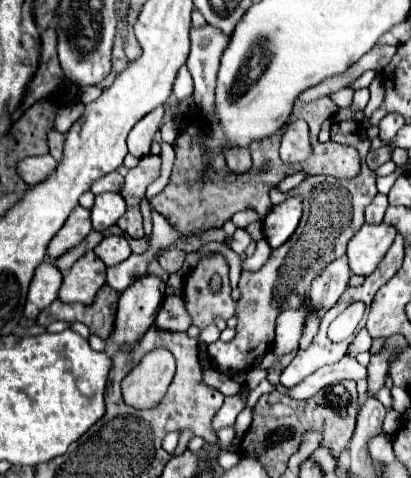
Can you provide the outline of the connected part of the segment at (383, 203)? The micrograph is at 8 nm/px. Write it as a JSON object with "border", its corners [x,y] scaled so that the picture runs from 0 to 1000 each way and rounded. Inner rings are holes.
{"border":[[[920,404],[920,408],[910,412],[910,421],[891,433],[891,467],[905,467],[905,471],[929,467],[929,454],[934,454],[939,433],[944,433],[939,408],[925,408],[925,404]]]}

